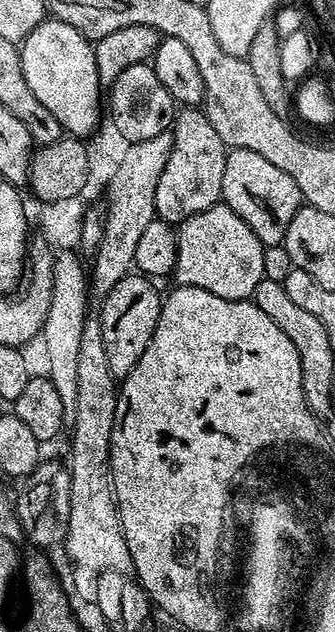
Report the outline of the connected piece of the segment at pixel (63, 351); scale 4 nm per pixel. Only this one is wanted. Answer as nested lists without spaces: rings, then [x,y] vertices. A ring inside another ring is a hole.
[[[63,251],[55,257],[55,283],[51,292],[51,306],[47,318],[43,320],[42,340],[47,340],[53,348],[47,353],[46,376],[50,377],[53,387],[61,394],[64,418],[74,418],[77,407],[77,347],[81,343],[83,314],[83,285],[85,289],[85,271],[79,267],[76,254]]]

